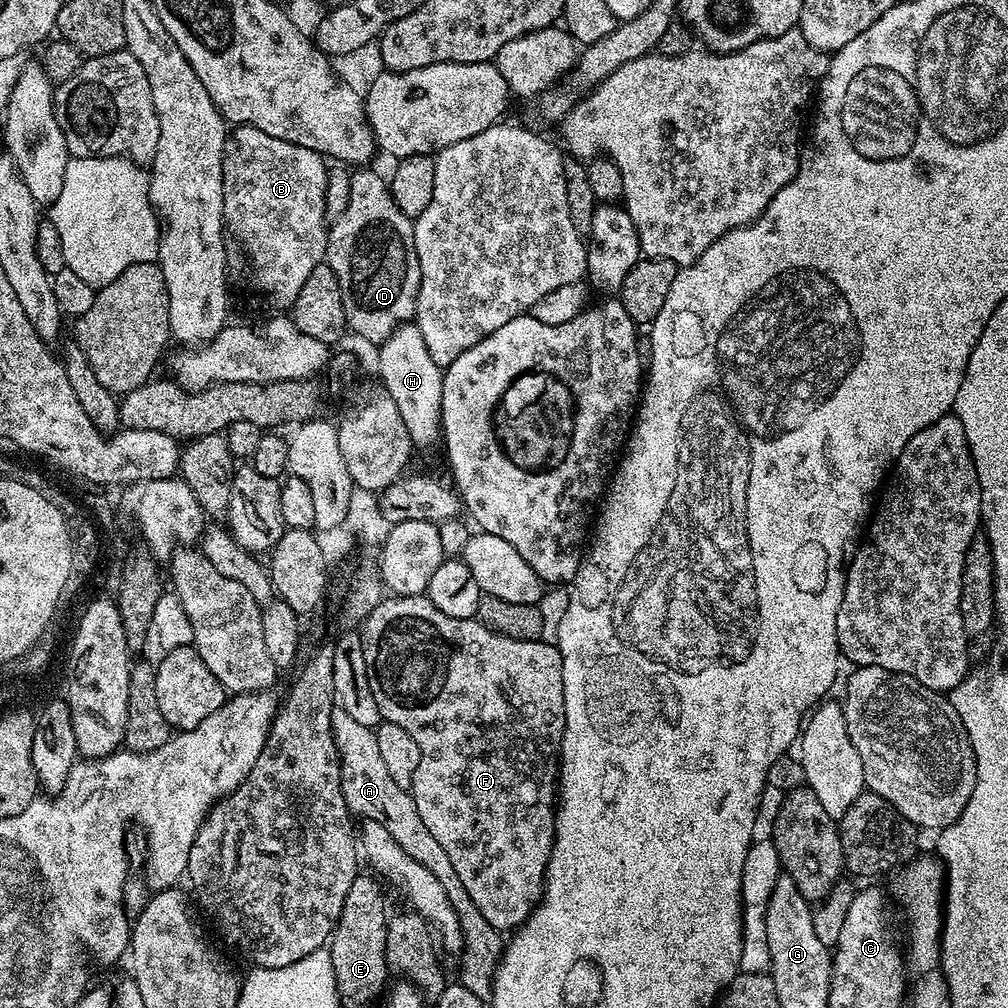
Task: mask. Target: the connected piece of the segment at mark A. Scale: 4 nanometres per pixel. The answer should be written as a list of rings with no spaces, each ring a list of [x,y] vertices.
[[[339,706],[332,709],[330,714],[330,726],[334,734],[334,744],[340,755],[340,785],[342,786],[342,798],[346,802],[349,813],[361,821],[373,820],[378,822],[390,832],[390,838],[414,858],[414,862],[420,862],[438,878],[438,883],[446,890],[446,898],[450,898],[450,906],[454,906],[454,914],[458,914],[458,924],[462,926],[462,938],[464,939],[464,951],[459,953],[460,976],[458,983],[466,986],[466,990],[478,994],[478,998],[491,1001],[492,979],[496,968],[500,965],[500,959],[504,953],[505,937],[474,906],[470,899],[470,893],[466,886],[458,879],[454,865],[446,855],[446,850],[438,846],[438,842],[430,834],[430,829],[423,824],[418,815],[418,806],[414,806],[412,794],[409,789],[400,788],[394,778],[386,770],[382,763],[382,754],[378,754],[378,738],[373,729],[362,726],[346,714]]]

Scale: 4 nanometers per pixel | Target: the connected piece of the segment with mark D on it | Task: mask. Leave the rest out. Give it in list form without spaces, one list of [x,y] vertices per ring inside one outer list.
[[[364,166],[352,172],[350,202],[346,205],[346,211],[337,220],[331,221],[328,230],[328,255],[326,263],[330,266],[330,270],[334,270],[334,275],[338,278],[338,290],[342,290],[342,306],[346,306],[346,322],[349,329],[353,333],[356,331],[362,339],[369,340],[373,346],[379,346],[383,344],[386,338],[390,338],[390,334],[394,334],[394,330],[399,324],[409,323],[417,315],[416,303],[418,302],[418,290],[420,289],[420,267],[418,266],[418,250],[414,246],[413,217],[402,214],[402,210],[398,210],[398,206],[392,197],[389,181],[385,177],[383,180],[378,173],[371,172],[370,169],[371,167]]]

